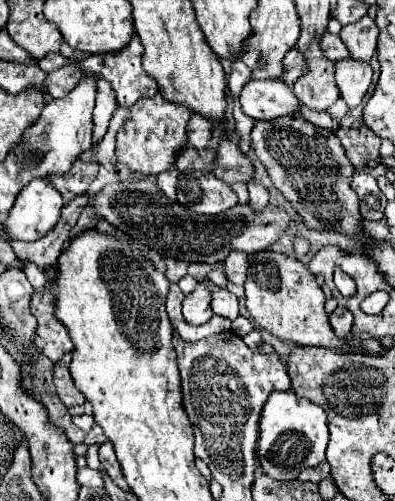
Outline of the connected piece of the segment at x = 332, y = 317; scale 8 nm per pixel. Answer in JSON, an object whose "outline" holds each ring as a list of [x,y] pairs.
{"outline":[[[337,306],[335,312],[329,314],[329,322],[331,322],[331,326],[333,326],[337,336],[349,336],[351,326],[353,326],[353,316],[351,316],[349,310]]]}

